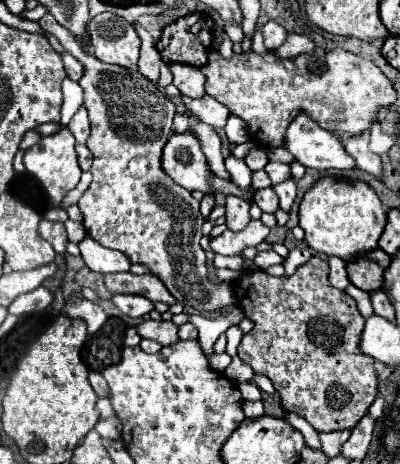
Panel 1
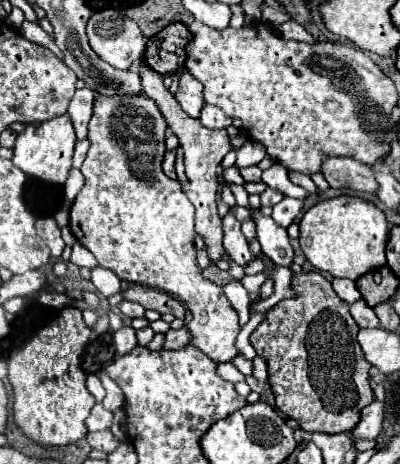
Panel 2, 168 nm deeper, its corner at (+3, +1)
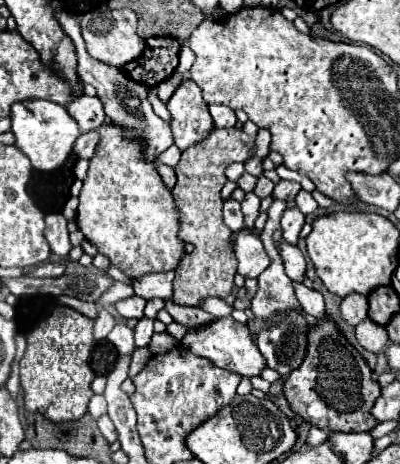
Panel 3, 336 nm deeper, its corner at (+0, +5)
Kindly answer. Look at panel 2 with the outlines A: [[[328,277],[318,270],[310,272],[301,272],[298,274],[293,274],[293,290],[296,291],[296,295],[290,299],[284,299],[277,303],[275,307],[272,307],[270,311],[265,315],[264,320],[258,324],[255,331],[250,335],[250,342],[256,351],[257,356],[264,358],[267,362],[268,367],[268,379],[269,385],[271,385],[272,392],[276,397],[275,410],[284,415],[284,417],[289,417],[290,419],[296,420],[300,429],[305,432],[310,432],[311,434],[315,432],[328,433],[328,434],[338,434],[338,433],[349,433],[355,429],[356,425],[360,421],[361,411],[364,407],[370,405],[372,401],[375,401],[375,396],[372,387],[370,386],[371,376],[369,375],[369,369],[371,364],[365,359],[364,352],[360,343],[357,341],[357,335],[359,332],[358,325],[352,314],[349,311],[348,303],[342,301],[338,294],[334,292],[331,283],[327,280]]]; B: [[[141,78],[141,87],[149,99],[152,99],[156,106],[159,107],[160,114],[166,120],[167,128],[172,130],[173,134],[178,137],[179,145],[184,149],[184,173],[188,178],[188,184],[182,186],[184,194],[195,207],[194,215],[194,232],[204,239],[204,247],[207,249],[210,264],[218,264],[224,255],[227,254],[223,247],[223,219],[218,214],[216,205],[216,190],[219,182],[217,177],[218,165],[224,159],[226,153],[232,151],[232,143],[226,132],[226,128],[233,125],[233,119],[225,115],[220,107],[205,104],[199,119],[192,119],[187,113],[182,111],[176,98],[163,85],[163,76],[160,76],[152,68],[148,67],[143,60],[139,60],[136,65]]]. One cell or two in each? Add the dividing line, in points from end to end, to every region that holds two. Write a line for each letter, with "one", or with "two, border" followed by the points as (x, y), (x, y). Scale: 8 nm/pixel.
A: one
B: two, border (199, 119), (208, 128), (224, 129)

